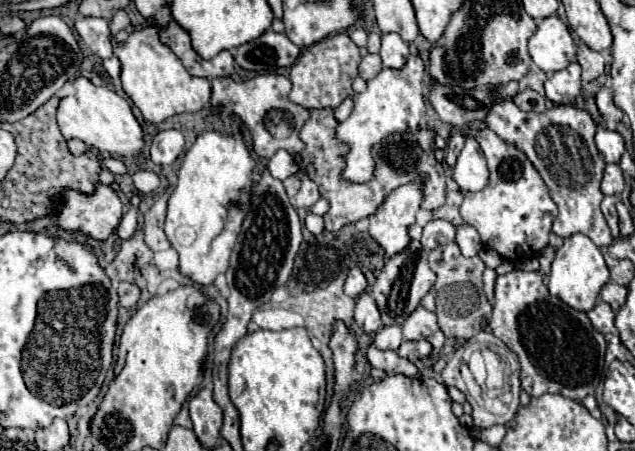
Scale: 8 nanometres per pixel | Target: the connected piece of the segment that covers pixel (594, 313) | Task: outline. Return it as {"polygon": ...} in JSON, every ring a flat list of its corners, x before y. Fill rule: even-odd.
{"polygon":[[597,302,597,306,591,312,587,312,587,316,589,316,589,320,591,320,591,324,593,324,593,328,597,332,601,332,601,334,607,334,607,332,617,334,617,328,615,328,615,312,611,310,609,304]]}

